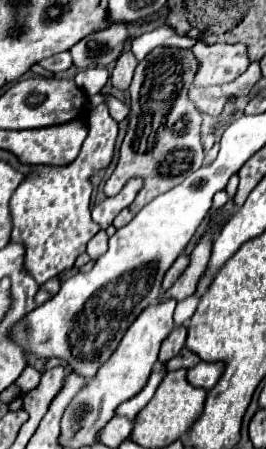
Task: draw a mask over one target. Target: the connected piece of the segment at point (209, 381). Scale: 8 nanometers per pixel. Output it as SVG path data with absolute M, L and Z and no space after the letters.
M216 361L216 363L198 363L196 367L192 367L188 371L188 381L194 385L194 387L204 387L204 389L212 389L220 375L224 373L224 363L222 361Z

